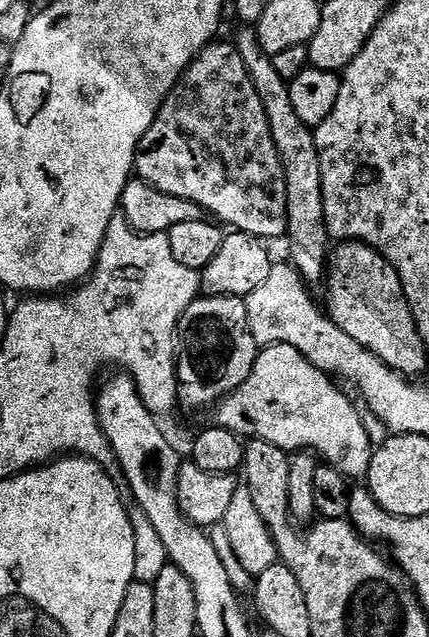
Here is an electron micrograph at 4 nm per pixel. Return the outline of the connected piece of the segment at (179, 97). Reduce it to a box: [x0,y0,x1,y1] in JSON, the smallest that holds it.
[134,41,288,240]

